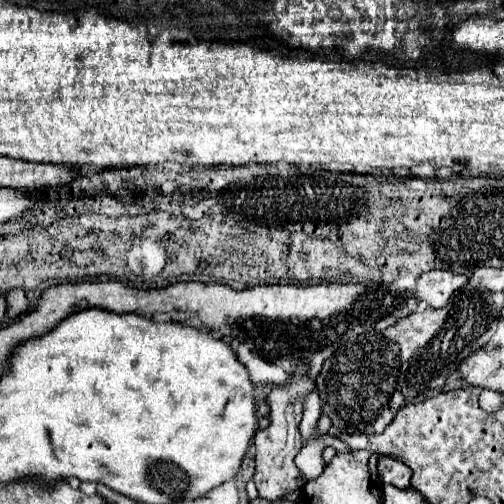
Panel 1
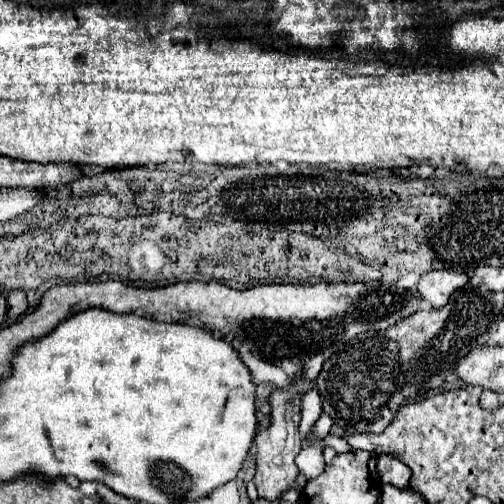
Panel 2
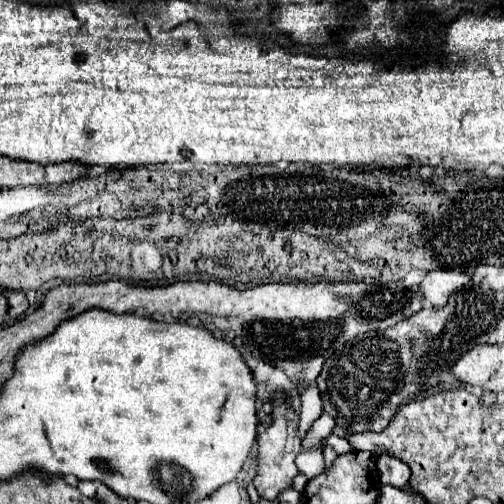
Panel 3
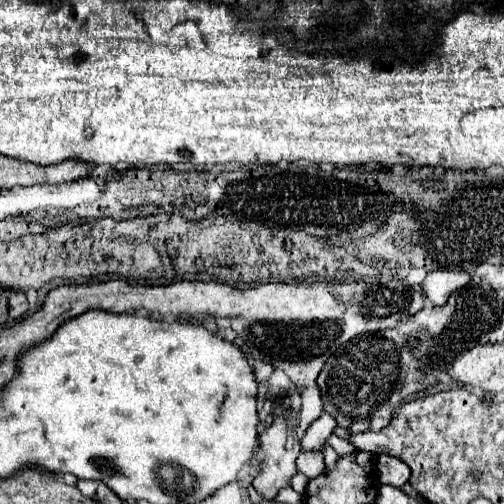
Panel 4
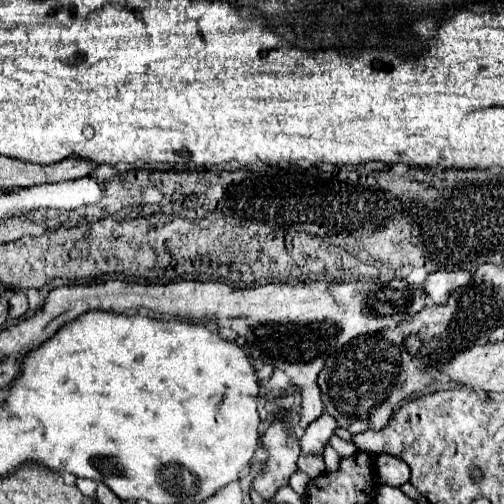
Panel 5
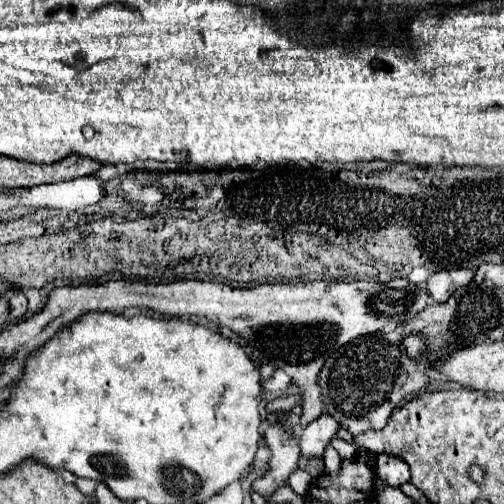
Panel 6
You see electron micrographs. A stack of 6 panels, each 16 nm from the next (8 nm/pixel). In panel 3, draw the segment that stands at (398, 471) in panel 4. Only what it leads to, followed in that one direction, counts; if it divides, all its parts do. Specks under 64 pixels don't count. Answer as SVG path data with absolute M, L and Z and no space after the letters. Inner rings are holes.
M382 454L376 458L376 468L378 468L378 476L382 484L402 488L410 478L410 468L402 460L392 458L388 454Z

